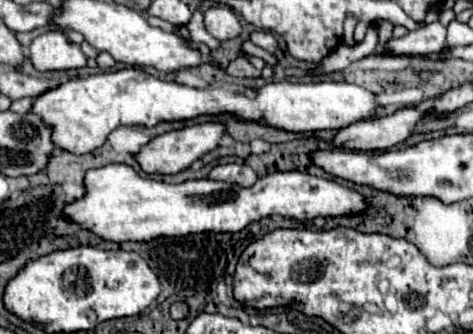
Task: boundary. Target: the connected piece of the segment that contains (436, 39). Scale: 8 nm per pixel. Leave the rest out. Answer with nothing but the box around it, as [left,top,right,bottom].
[387,22,447,56]

